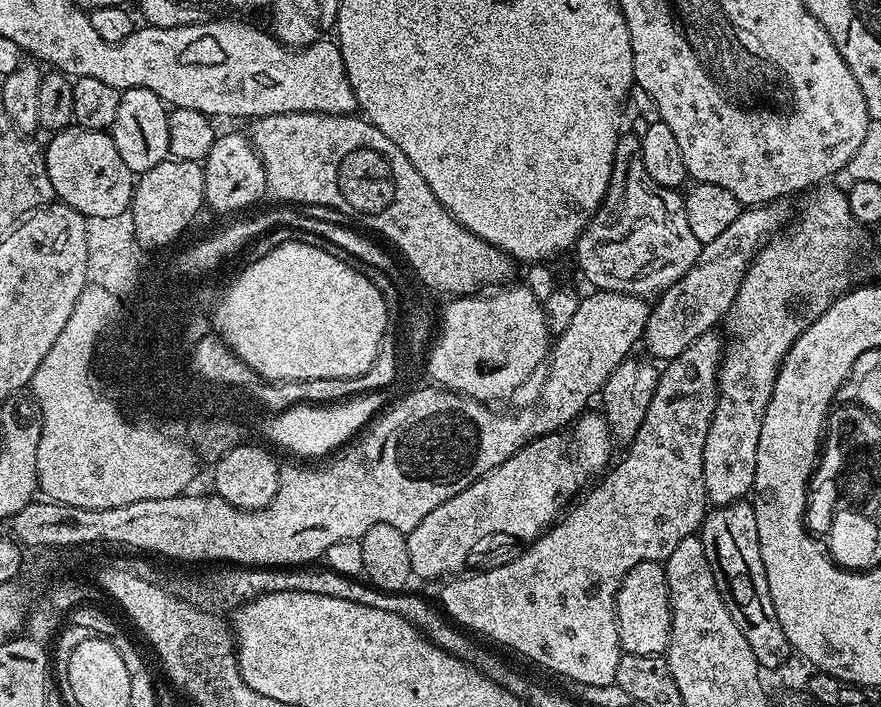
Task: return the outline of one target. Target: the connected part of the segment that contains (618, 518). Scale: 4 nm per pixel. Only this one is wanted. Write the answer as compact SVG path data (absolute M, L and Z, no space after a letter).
M710 331L694 338L682 354L663 365L650 410L646 410L646 418L638 434L625 451L629 452L625 454L624 461L620 465L617 463L616 472L615 468L609 471L579 501L580 505L577 503L543 536L531 541L521 556L489 572L476 572L473 576L457 575L443 585L445 588L440 592L438 604L449 620L485 641L493 640L488 641L493 645L501 644L496 645L501 649L513 648L518 655L541 664L546 671L564 676L565 681L573 680L590 686L616 683L622 655L616 595L626 574L630 574L638 562L667 560L682 538L699 533L710 508L702 474L702 450L714 418L716 383L720 377L720 358L724 355L725 341L721 337L719 340L716 335L715 331Z

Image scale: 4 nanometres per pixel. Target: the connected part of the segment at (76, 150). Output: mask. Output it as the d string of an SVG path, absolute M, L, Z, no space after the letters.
M69 126L51 137L52 140L43 149L46 170L50 174L50 182L55 199L62 204L68 204L78 210L85 218L106 219L115 218L132 207L132 190L134 174L122 162L118 154L118 146L114 146L111 135L107 131L95 132L89 128Z

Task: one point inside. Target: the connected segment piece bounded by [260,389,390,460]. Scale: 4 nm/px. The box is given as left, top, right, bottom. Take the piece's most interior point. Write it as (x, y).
(310, 431)

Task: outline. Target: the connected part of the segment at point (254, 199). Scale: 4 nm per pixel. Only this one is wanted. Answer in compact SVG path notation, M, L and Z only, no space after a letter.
M228 132L217 135L214 146L210 146L210 154L203 160L204 177L206 178L206 190L204 191L204 203L210 209L216 212L238 212L240 214L243 208L248 208L251 204L259 202L268 192L268 183L266 182L266 170L262 166L260 156L252 146L252 141L247 135L240 132Z

